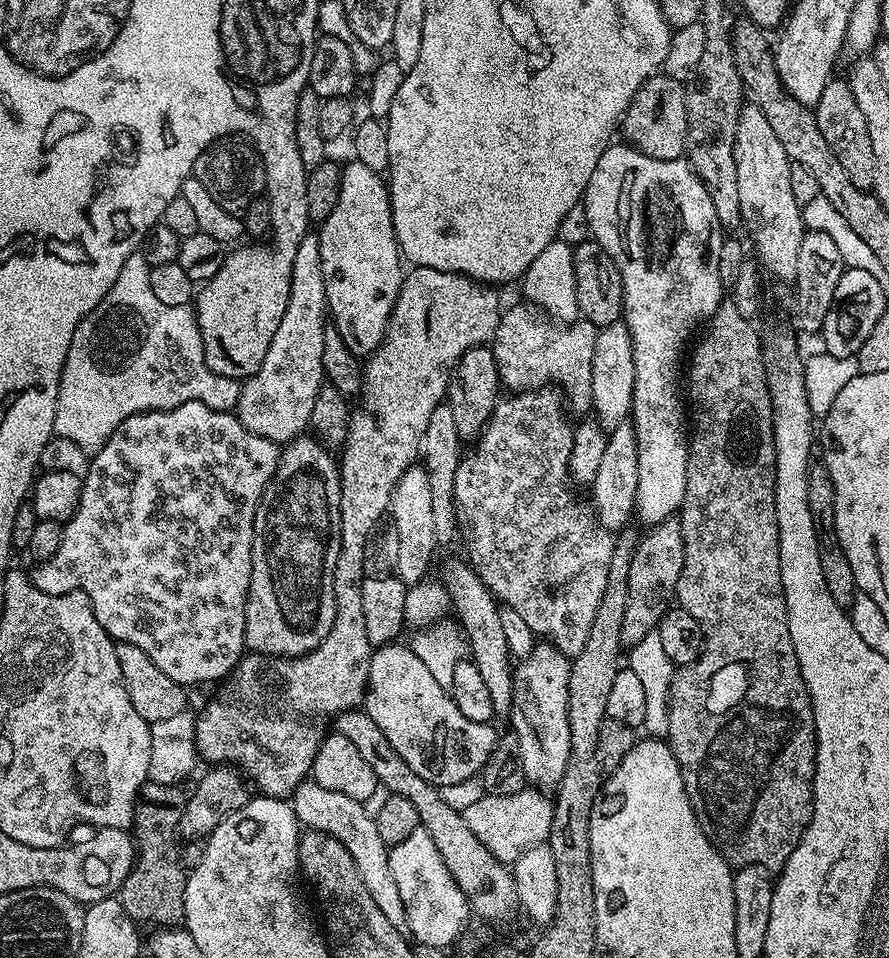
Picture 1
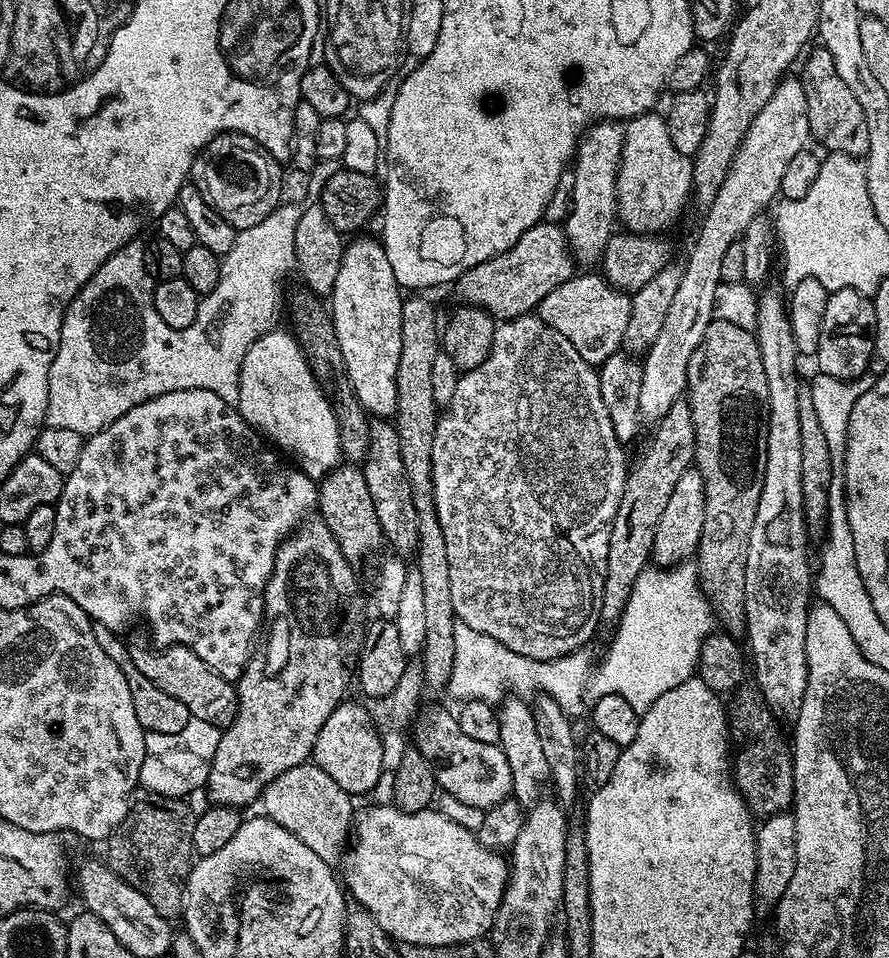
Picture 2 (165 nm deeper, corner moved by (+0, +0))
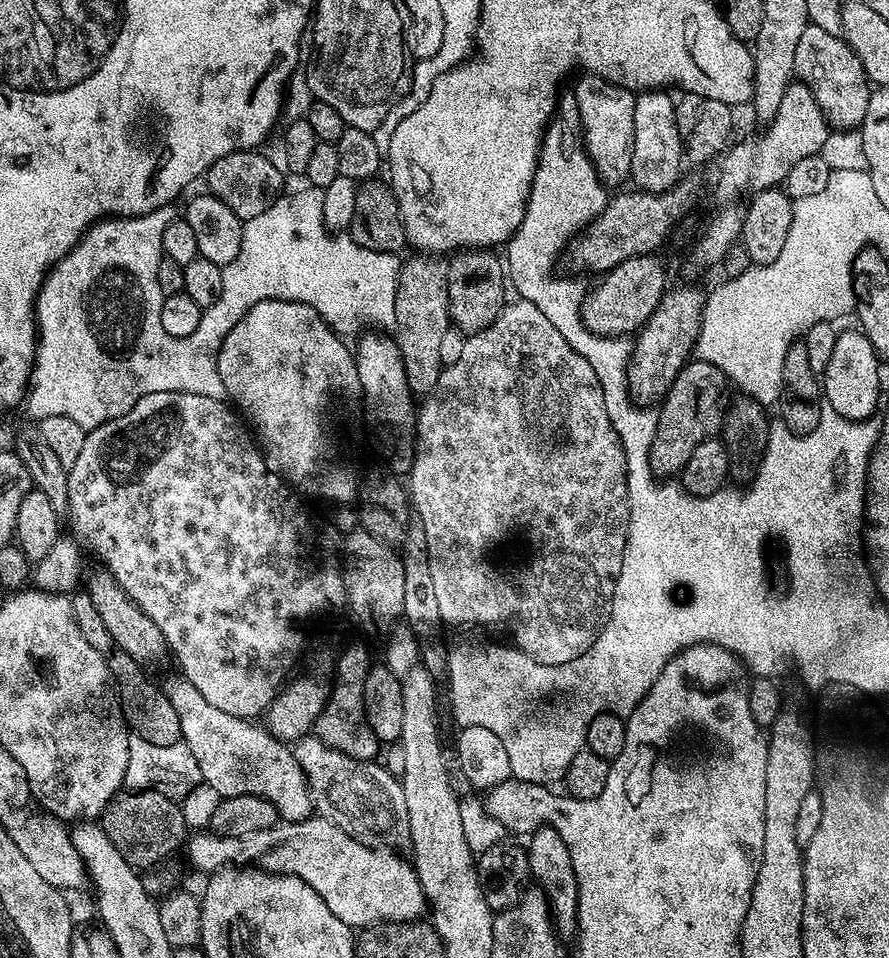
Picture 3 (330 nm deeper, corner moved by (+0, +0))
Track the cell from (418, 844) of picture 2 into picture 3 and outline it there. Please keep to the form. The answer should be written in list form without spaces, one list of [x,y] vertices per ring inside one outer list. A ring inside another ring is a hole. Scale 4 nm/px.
[[[317,815],[307,820],[277,822],[270,830],[258,830],[258,834],[242,840],[200,830],[187,841],[186,856],[187,852],[189,862],[203,874],[229,866],[255,866],[302,878],[330,906],[330,914],[342,918],[353,930],[385,920],[418,920],[426,912],[424,887],[409,861],[407,864],[395,851],[358,842],[334,822]]]

